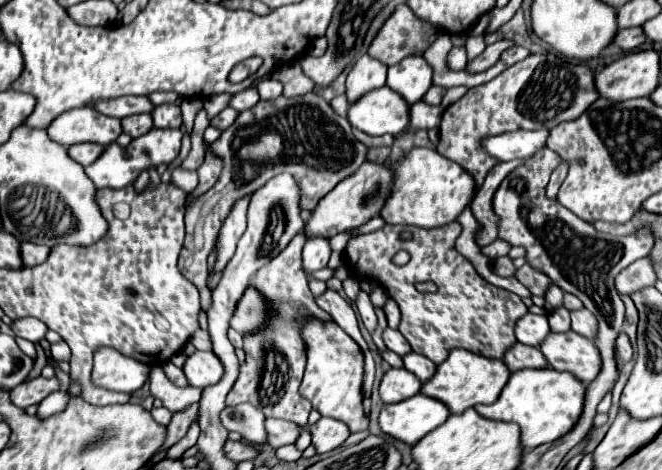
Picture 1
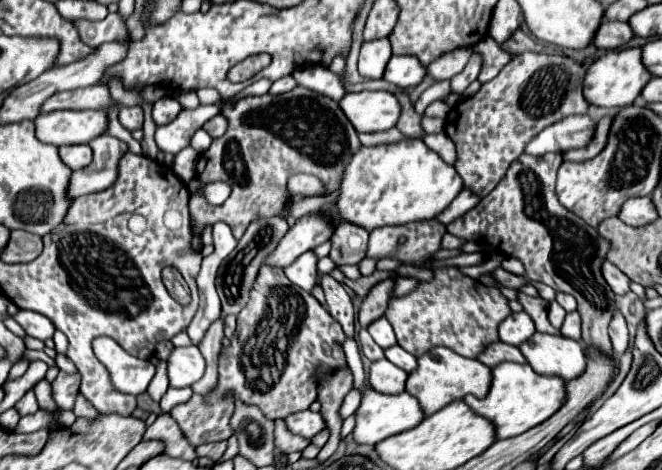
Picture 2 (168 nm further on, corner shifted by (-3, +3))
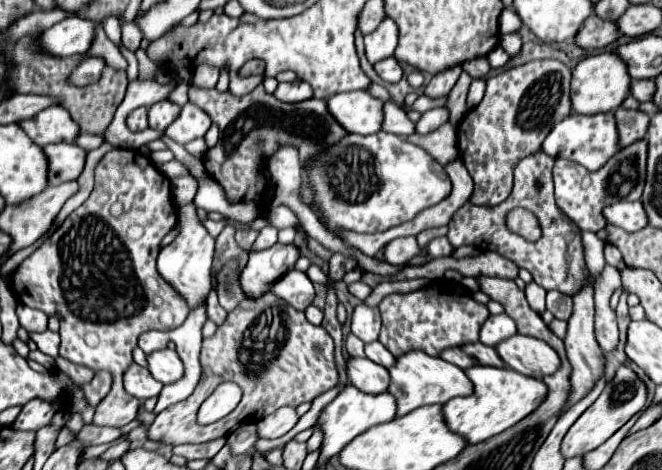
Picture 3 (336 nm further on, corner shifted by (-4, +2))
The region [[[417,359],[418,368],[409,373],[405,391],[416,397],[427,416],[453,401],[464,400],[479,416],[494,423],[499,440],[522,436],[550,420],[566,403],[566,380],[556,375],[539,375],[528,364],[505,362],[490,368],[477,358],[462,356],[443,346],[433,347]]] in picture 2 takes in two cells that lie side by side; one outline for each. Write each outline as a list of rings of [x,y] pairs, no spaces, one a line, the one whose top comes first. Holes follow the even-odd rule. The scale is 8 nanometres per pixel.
[[[437,346],[433,347],[421,357],[418,357],[418,368],[409,373],[406,381],[406,392],[416,397],[427,416],[445,409],[453,401],[464,400],[464,397],[486,397],[490,392],[493,379],[492,368],[478,359],[471,359],[456,353],[453,349]]]
[[[505,362],[492,368],[493,379],[486,397],[464,397],[464,402],[479,416],[492,421],[499,440],[522,436],[534,426],[550,420],[567,399],[567,382],[556,375],[539,375],[528,364]]]

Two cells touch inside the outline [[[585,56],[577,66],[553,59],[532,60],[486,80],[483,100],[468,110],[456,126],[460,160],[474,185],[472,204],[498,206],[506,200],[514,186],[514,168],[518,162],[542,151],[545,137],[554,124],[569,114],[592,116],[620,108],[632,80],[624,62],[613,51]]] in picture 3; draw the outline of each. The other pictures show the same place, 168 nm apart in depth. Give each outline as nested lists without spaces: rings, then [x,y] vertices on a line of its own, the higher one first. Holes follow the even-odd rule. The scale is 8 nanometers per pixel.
[[[603,52],[592,55],[585,54],[577,66],[571,66],[572,77],[570,83],[571,112],[592,116],[603,112],[614,112],[628,96],[632,78],[627,72],[626,65],[620,61],[616,54]]]
[[[532,60],[521,66],[507,69],[497,76],[486,80],[483,100],[476,108],[468,110],[465,117],[456,126],[457,149],[460,152],[467,173],[471,175],[474,190],[470,201],[475,205],[498,206],[511,195],[514,186],[514,168],[520,160],[542,151],[545,137],[549,135],[554,124],[563,121],[571,114],[570,83],[571,66],[559,60]]]

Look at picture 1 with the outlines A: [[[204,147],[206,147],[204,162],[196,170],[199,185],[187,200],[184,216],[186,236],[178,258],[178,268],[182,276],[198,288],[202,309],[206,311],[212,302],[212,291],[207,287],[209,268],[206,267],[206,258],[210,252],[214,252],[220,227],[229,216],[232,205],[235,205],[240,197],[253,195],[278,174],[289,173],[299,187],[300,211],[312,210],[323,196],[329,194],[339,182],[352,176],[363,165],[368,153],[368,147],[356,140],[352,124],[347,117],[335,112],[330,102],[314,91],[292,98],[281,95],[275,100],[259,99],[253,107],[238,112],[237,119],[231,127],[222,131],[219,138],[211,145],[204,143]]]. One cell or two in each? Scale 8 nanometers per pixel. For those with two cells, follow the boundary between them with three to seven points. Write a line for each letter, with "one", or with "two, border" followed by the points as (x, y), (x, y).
A: two, border (210, 145), (209, 149), (221, 161), (221, 170), (214, 184), (205, 192), (190, 196)

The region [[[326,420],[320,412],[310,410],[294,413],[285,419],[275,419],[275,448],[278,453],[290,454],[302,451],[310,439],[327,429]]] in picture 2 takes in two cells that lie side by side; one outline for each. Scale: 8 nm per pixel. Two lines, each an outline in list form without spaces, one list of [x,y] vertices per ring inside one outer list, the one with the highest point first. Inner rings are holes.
[[[310,410],[294,413],[293,416],[285,417],[286,425],[290,431],[306,438],[316,437],[318,433],[327,429],[326,420],[320,412]]]
[[[275,419],[275,448],[278,453],[300,452],[308,447],[310,442],[310,440],[290,431],[285,419]]]

